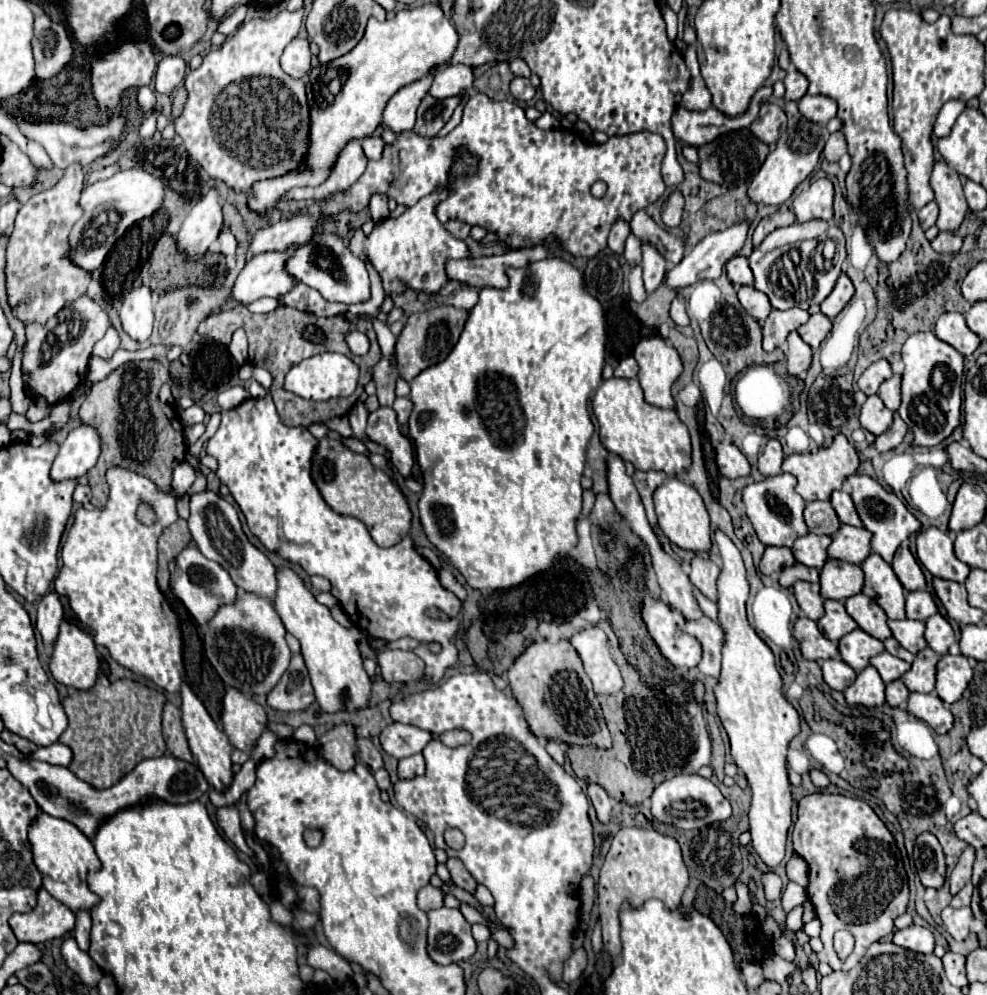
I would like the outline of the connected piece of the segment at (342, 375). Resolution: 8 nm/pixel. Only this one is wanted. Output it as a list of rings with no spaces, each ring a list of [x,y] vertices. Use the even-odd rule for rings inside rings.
[[[324,352],[292,366],[292,370],[286,374],[284,388],[306,400],[327,401],[331,398],[352,395],[356,390],[356,382],[358,382],[358,366],[350,358],[346,358],[344,354]]]

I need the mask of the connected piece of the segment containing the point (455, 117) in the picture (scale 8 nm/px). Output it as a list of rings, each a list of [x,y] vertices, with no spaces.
[[[465,93],[463,95],[462,102],[459,104],[458,108],[454,111],[451,119],[445,124],[445,126],[437,133],[435,137],[444,137],[449,132],[451,132],[458,124],[461,122],[462,113],[466,102],[469,100],[470,96]]]

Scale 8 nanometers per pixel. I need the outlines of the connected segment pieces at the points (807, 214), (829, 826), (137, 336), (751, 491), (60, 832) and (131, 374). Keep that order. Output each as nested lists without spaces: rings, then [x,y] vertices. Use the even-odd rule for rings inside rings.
[[[828,178],[814,180],[806,190],[794,198],[794,212],[798,222],[808,220],[832,220],[834,186]]]
[[[816,792],[804,796],[798,804],[800,810],[792,842],[794,852],[810,866],[810,884],[806,892],[822,922],[820,940],[824,942],[818,960],[830,964],[832,970],[848,970],[866,954],[872,942],[886,938],[894,930],[894,920],[906,912],[908,898],[902,890],[908,888],[908,876],[904,862],[894,836],[864,800]],[[838,930],[852,932],[856,940],[856,948],[846,962],[840,962],[832,948],[832,936]]]
[[[142,286],[132,290],[120,308],[120,320],[124,326],[124,332],[136,340],[146,342],[152,332],[154,312],[152,312],[152,292]]]
[[[778,474],[778,476],[764,478],[762,482],[756,482],[744,488],[742,498],[746,504],[746,514],[762,544],[790,548],[796,538],[808,534],[808,528],[802,516],[806,502],[794,492],[794,486],[796,486],[796,478],[792,474]]]
[[[40,814],[36,824],[30,826],[28,840],[32,844],[34,862],[42,874],[42,886],[58,898],[62,904],[66,904],[72,912],[90,910],[100,902],[100,898],[88,888],[88,874],[100,870],[100,860],[92,848],[92,842],[70,822],[52,818],[48,814]]]
[[[134,362],[122,364],[104,380],[96,382],[80,406],[80,420],[96,428],[102,444],[100,458],[96,466],[88,472],[88,482],[92,488],[92,504],[94,508],[104,508],[108,502],[108,482],[106,470],[118,466],[128,468],[130,472],[140,472],[148,480],[152,480],[160,490],[170,492],[172,470],[176,462],[176,452],[186,454],[182,424],[176,416],[168,416],[166,406],[158,400],[158,390],[162,384],[170,384],[172,376],[162,362],[150,362],[146,370],[146,386],[140,384],[138,366]]]

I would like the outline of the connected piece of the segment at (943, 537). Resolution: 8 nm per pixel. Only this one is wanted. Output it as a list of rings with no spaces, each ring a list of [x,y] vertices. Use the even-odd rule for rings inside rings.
[[[928,528],[918,532],[916,556],[920,564],[934,576],[942,580],[952,580],[962,584],[970,572],[970,566],[960,562],[952,550],[952,540],[938,528]]]

